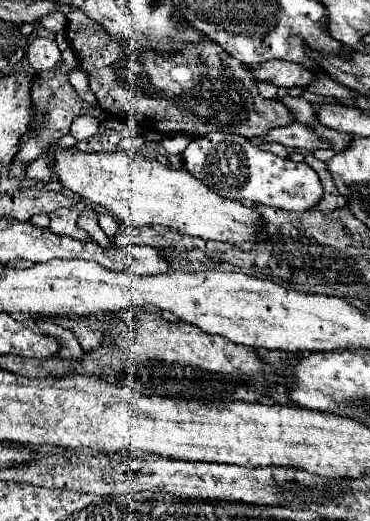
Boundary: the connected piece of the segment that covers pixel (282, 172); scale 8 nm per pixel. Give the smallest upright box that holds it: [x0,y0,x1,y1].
[184,133,322,211]

